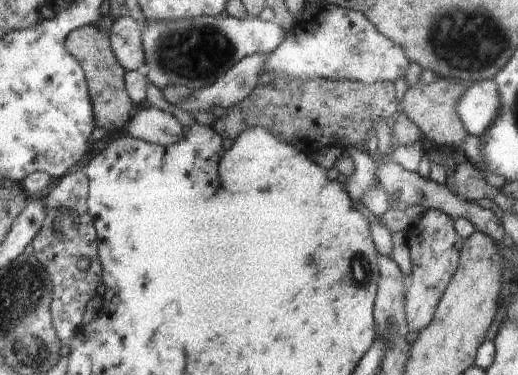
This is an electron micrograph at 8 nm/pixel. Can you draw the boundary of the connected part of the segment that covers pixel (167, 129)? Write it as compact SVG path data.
M143 108L128 122L129 136L168 146L184 138L184 128L175 116L157 108Z

